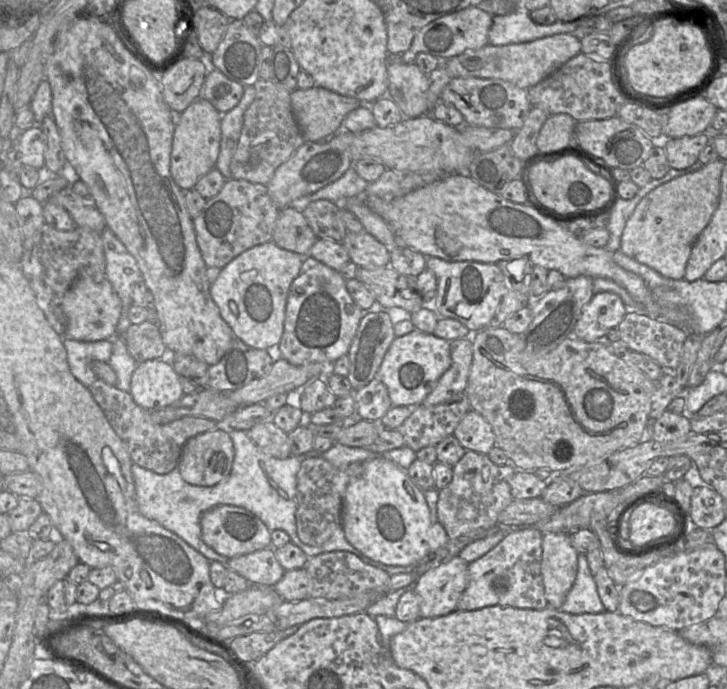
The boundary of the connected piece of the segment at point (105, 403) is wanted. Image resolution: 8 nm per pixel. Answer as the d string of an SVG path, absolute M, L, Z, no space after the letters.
M96 379L88 389L112 429L125 443L132 462L157 474L167 474L178 467L183 446L190 438L220 427L221 424L196 416L156 424L150 419L150 410L136 404L129 392L119 390L101 379Z

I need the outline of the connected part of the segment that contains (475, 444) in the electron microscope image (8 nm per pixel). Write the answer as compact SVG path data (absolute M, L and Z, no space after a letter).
M472 409L460 421L453 436L465 450L485 455L495 446L495 435L491 425L481 414Z

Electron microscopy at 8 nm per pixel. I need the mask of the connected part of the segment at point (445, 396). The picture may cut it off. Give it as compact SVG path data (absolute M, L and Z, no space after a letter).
M470 338L450 341L451 366L438 380L421 405L430 407L449 400L465 392L473 359L473 346Z

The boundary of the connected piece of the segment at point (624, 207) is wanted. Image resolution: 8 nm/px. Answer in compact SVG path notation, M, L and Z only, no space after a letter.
M698 160L693 165L685 169L670 168L670 170L662 178L651 179L645 186L640 187L637 194L633 198L619 198L619 200L616 200L610 210L611 216L606 227L606 229L609 231L610 238L605 248L611 252L620 250L621 237L626 222L634 212L637 204L644 196L646 196L650 191L659 185L664 184L675 177L699 170L703 166L704 164Z

